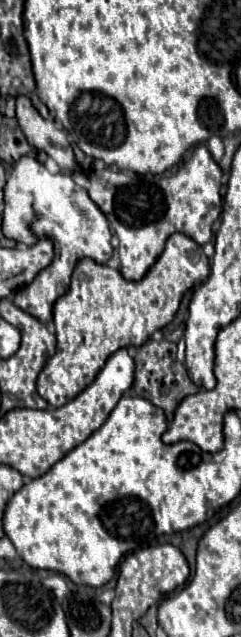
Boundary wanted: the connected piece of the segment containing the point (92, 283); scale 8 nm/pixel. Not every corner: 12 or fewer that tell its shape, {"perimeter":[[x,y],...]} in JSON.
{"perimeter":[[182,233],[140,281],[82,259],[36,389],[70,403],[208,277]]}

